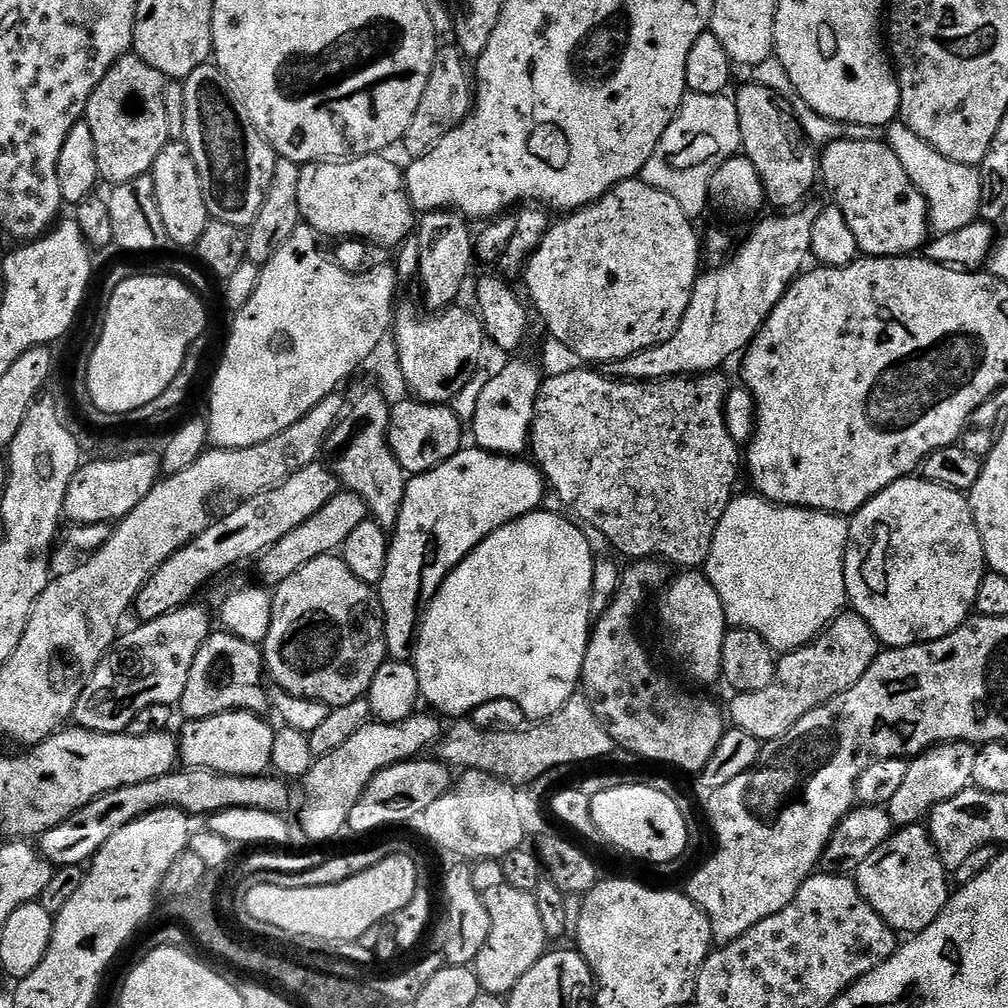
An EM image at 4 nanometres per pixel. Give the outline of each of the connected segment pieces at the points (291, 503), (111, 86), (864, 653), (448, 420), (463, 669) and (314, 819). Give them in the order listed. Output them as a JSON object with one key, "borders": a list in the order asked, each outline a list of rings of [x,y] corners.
{"borders":[[[[317,462],[310,466],[303,467],[302,470],[296,471],[294,475],[286,479],[268,491],[262,491],[257,495],[245,497],[232,512],[209,523],[207,530],[198,534],[189,544],[182,546],[173,556],[166,558],[162,566],[150,577],[142,586],[142,590],[136,595],[134,612],[140,615],[141,621],[153,620],[162,614],[172,612],[175,608],[182,608],[185,604],[193,599],[192,596],[199,590],[200,584],[212,579],[220,572],[253,557],[259,557],[266,549],[280,541],[295,527],[306,522],[307,518],[313,517],[330,500],[336,496],[340,490],[339,480],[333,475],[331,469],[323,463]]],[[[135,54],[123,56],[90,94],[86,123],[94,134],[101,181],[115,186],[151,173],[154,158],[169,144],[166,130],[166,78]]],[[[841,612],[811,644],[785,652],[777,659],[774,682],[770,682],[766,690],[737,692],[731,697],[732,705],[726,708],[731,727],[746,730],[746,734],[754,734],[761,742],[782,738],[782,734],[802,722],[810,710],[857,684],[881,651],[882,645],[874,630],[870,630],[857,612]]],[[[409,398],[390,408],[388,445],[405,473],[419,474],[442,466],[442,462],[460,452],[464,436],[466,440],[465,425],[447,404],[423,404],[421,400]]],[[[537,510],[494,530],[444,579],[444,585],[424,609],[414,657],[421,697],[429,700],[444,718],[467,717],[467,712],[494,703],[496,696],[517,704],[532,722],[562,710],[582,684],[588,637],[594,623],[592,587],[596,562],[580,524],[558,512]]],[[[420,710],[400,724],[369,722],[358,730],[358,734],[354,734],[354,738],[338,746],[338,750],[317,758],[302,781],[304,805],[300,808],[298,819],[302,836],[308,840],[332,840],[340,831],[343,833],[348,827],[350,810],[354,810],[358,798],[362,798],[366,786],[370,786],[379,772],[401,764],[403,760],[417,759],[423,748],[431,749],[440,739],[441,717],[431,715],[427,716]]]]}

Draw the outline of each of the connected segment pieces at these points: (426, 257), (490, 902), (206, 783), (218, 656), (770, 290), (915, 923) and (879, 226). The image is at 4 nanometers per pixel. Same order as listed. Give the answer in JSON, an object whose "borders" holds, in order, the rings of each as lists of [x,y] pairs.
{"borders":[[[[451,210],[426,212],[419,217],[414,240],[416,236],[416,248],[420,251],[420,288],[424,291],[425,309],[443,310],[459,301],[456,299],[468,280],[468,267],[474,264],[474,232],[467,226],[465,217]]],[[[481,860],[473,863],[471,870],[474,890],[478,890],[478,898],[482,898],[486,914],[490,914],[490,938],[486,938],[486,946],[482,946],[478,954],[474,971],[481,992],[507,997],[512,988],[522,982],[526,970],[530,970],[542,959],[550,941],[546,930],[542,930],[542,917],[538,914],[535,895],[510,886],[502,874],[499,862]]],[[[185,768],[162,774],[150,782],[122,786],[102,794],[94,802],[82,806],[58,826],[46,830],[39,837],[40,853],[56,868],[84,866],[96,856],[117,830],[159,808],[177,808],[193,818],[207,818],[231,808],[253,808],[267,812],[287,813],[289,785],[272,774],[262,776],[231,776],[209,768]]],[[[213,631],[204,639],[194,666],[190,666],[186,690],[182,690],[178,705],[178,712],[184,715],[185,721],[210,718],[223,712],[267,713],[266,669],[261,649],[230,631],[219,631]]],[[[807,206],[801,207],[799,210],[788,210],[783,214],[774,214],[778,216],[768,216],[764,221],[761,222],[760,225],[757,226],[756,229],[753,230],[752,233],[749,234],[748,237],[744,240],[744,245],[741,246],[740,249],[737,250],[736,253],[733,251],[731,253],[732,260],[728,260],[725,262],[721,268],[712,268],[703,273],[697,279],[696,285],[692,288],[692,297],[690,298],[690,306],[686,310],[686,314],[682,318],[682,322],[678,326],[678,330],[672,335],[669,340],[663,340],[662,343],[656,344],[653,348],[647,348],[646,350],[642,350],[638,354],[630,354],[626,358],[622,358],[621,360],[614,360],[611,364],[607,365],[606,372],[607,375],[625,382],[651,382],[654,380],[674,380],[677,378],[687,378],[689,376],[703,376],[705,372],[715,372],[717,370],[723,369],[723,364],[727,362],[731,356],[739,357],[741,353],[747,349],[748,345],[751,344],[752,339],[756,337],[760,328],[766,322],[766,318],[771,314],[774,310],[774,306],[778,306],[778,302],[784,296],[785,290],[791,286],[792,281],[796,279],[797,276],[801,275],[805,271],[806,265],[804,263],[807,260],[810,260],[810,253],[812,250],[812,231],[814,230],[814,226],[818,222],[818,216],[816,216],[816,212],[812,208],[806,208]]],[[[909,824],[893,831],[891,838],[882,842],[882,846],[856,868],[854,879],[862,898],[866,898],[866,902],[870,902],[870,906],[874,906],[877,914],[898,934],[926,930],[926,926],[930,926],[948,905],[949,869],[942,866],[927,827],[920,824]]],[[[836,140],[819,157],[818,172],[865,257],[911,256],[929,243],[928,208],[887,143]]]]}

